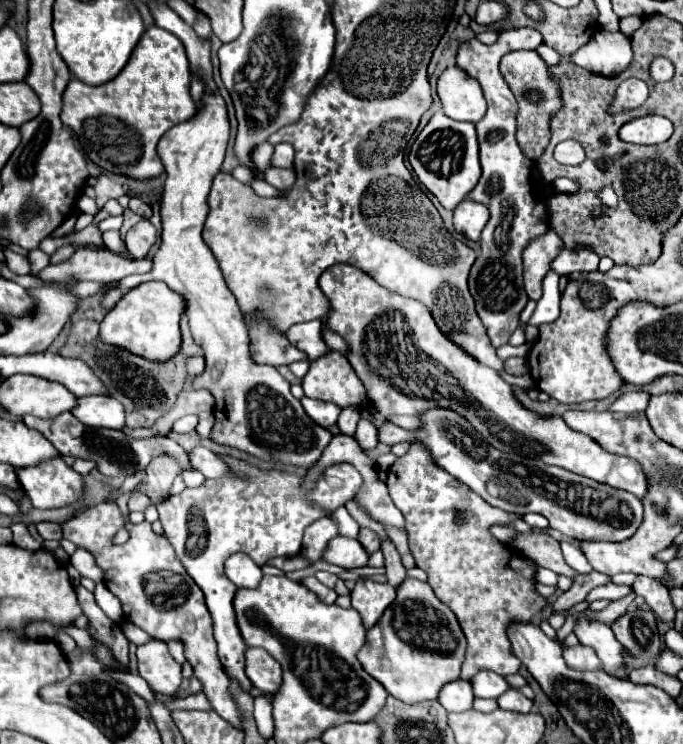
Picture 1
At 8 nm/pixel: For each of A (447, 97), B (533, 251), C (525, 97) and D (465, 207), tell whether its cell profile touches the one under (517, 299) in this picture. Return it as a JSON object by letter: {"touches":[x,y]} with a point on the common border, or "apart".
{"A":{"touches":[480,89]},"B":{"touches":[523,263]},"C":{"touches":[515,100]},"D":{"touches":[488,211]}}

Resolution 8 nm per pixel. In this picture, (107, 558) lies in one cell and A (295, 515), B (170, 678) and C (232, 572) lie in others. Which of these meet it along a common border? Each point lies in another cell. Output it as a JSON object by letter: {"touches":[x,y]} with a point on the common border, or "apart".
{"A":{"touches":[204,599]},"B":{"touches":[160,640]},"C":"apart"}

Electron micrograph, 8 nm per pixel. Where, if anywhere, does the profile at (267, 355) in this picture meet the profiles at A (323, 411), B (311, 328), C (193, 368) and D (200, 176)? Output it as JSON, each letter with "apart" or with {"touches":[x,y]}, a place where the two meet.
{"A":"apart","B":{"touches":[296,346]},"C":"apart","D":{"touches":[250,350]}}

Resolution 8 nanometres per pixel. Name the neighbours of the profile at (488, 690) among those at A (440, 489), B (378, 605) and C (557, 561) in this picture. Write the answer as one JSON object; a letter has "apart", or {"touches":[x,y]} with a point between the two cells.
{"A":{"touches":[488,670]},"B":"apart","C":"apart"}

